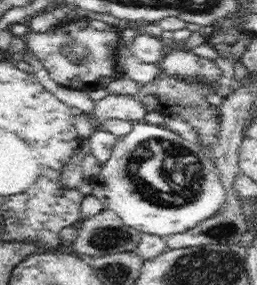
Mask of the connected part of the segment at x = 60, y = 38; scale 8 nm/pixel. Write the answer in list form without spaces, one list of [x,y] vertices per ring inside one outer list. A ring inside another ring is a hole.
[[[78,17],[76,20],[61,22],[57,29],[51,32],[37,33],[29,31],[22,38],[26,42],[26,50],[31,51],[37,60],[45,67],[48,76],[57,84],[74,88],[81,91],[93,90],[95,87],[104,87],[113,79],[123,77],[117,70],[117,44],[121,39],[121,30],[111,24],[90,20],[87,17]],[[73,41],[83,43],[89,51],[89,56],[83,58],[81,62],[71,62],[61,54],[63,45],[72,45]]]

